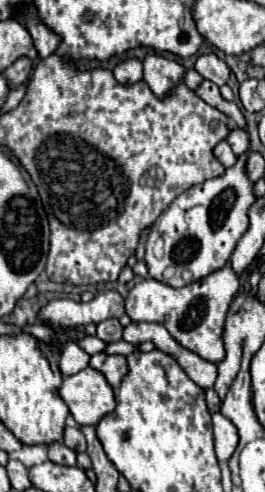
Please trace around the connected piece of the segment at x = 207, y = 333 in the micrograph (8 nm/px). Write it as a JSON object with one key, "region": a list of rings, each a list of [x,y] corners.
{"region":[[[231,263],[181,289],[175,289],[167,283],[149,277],[133,285],[129,297],[125,299],[125,311],[131,317],[131,321],[155,321],[165,325],[165,329],[179,345],[183,345],[185,349],[197,353],[207,361],[221,363],[225,359],[225,343],[223,343],[225,319],[237,289],[239,289],[239,275],[233,271]]]}

